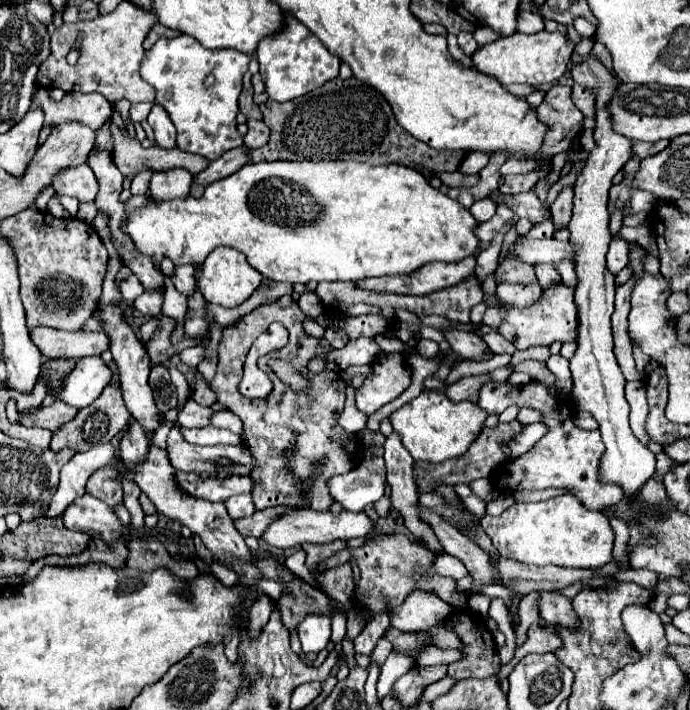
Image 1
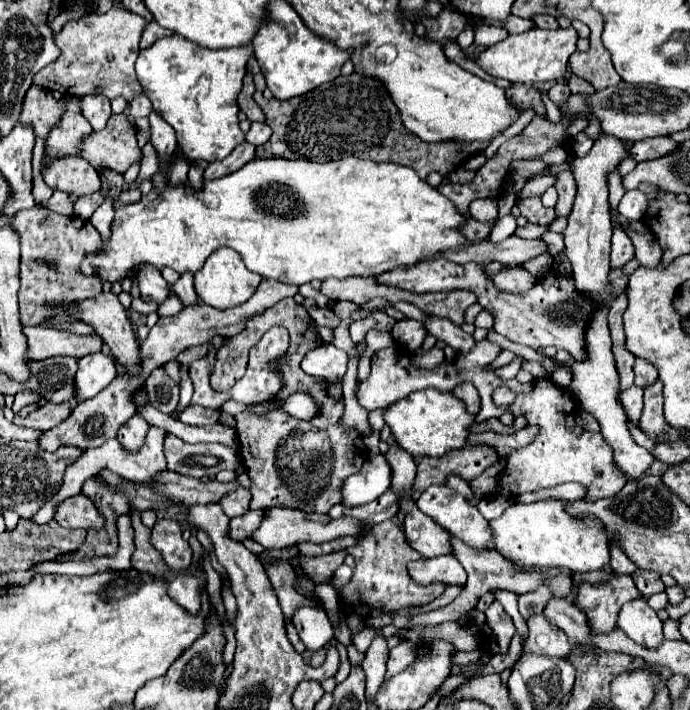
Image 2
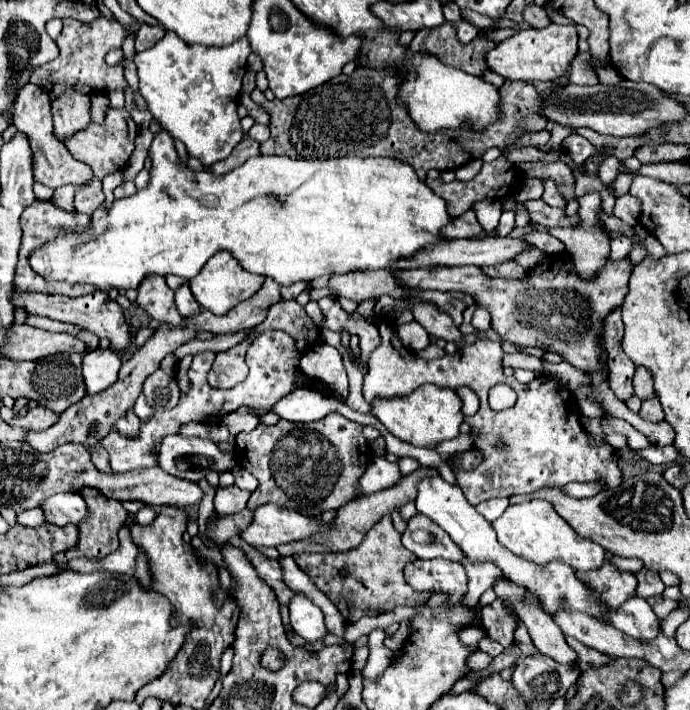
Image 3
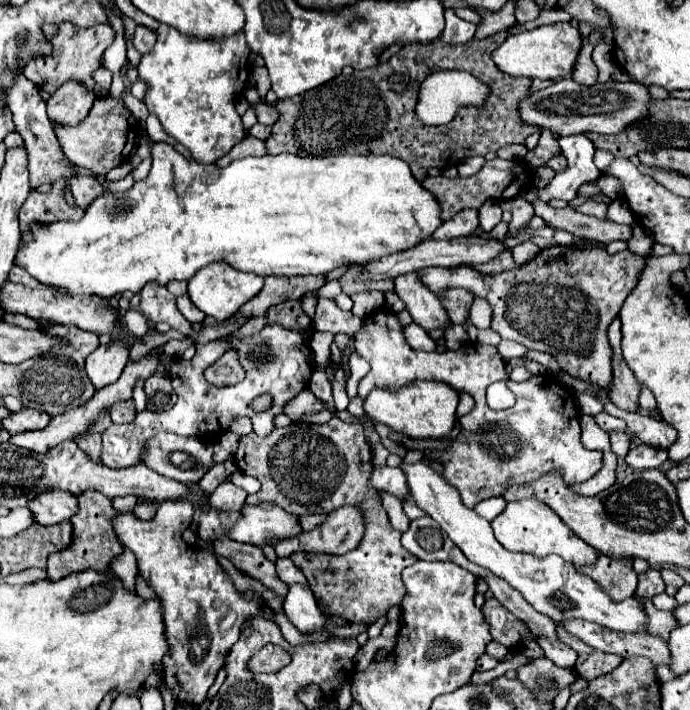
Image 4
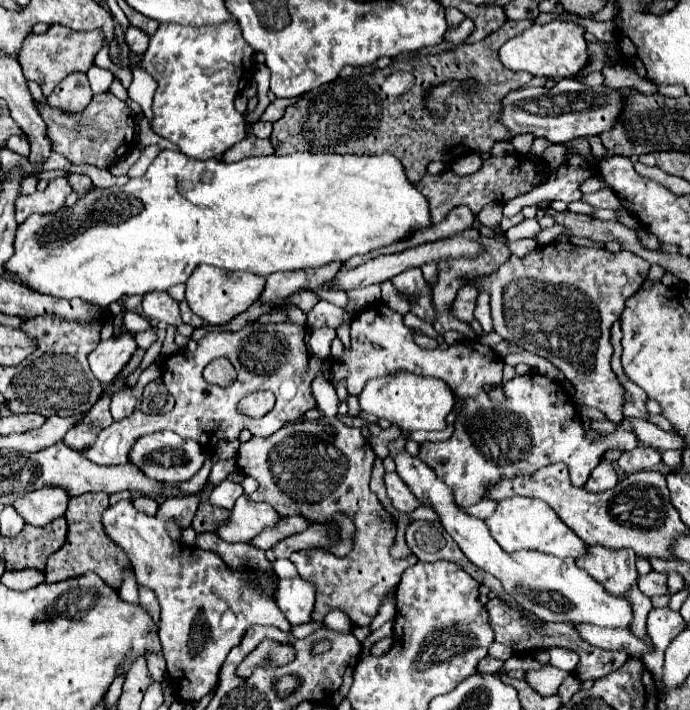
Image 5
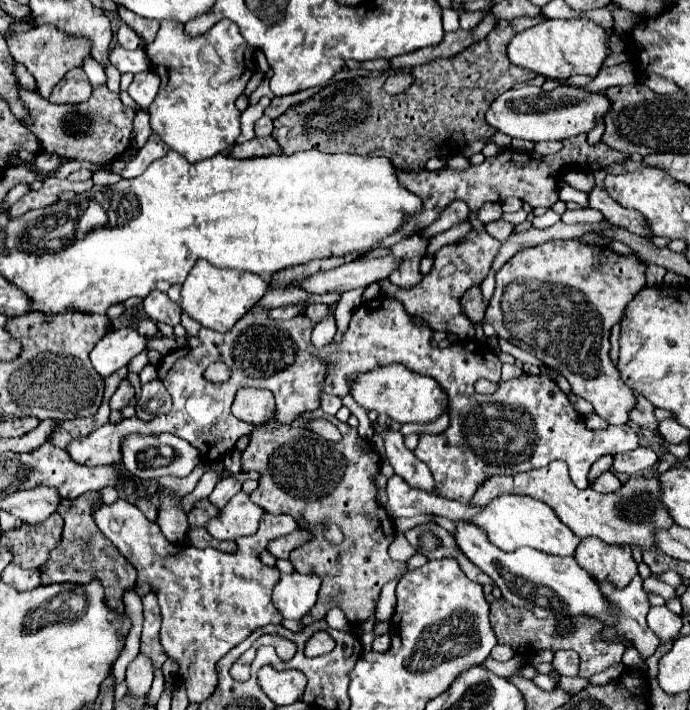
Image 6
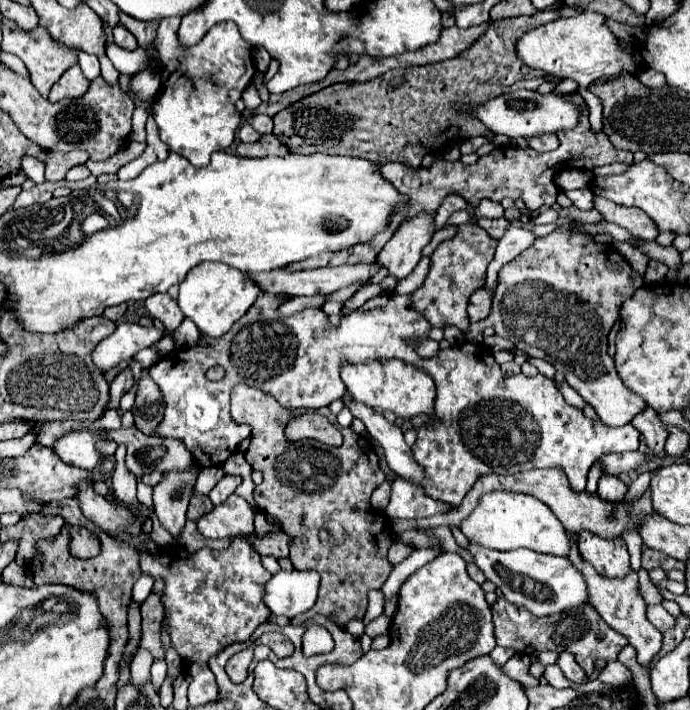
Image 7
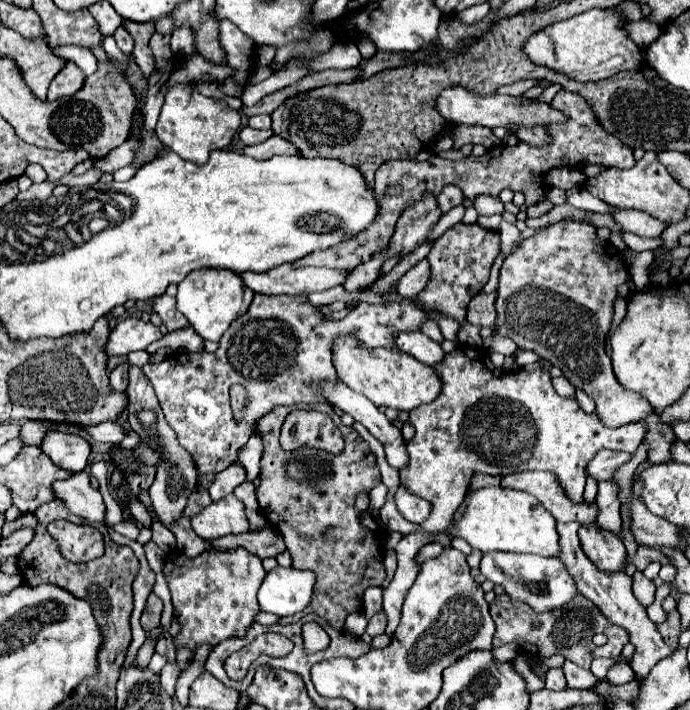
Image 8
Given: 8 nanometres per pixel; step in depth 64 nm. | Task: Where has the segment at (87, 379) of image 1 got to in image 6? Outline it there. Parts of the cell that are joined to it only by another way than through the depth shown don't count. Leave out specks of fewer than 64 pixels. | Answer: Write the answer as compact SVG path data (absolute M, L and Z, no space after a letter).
M128 326L104 336L90 352L90 360L94 370L102 378L108 378L110 374L126 366L144 348L146 348L146 338L142 338L136 332L136 328Z

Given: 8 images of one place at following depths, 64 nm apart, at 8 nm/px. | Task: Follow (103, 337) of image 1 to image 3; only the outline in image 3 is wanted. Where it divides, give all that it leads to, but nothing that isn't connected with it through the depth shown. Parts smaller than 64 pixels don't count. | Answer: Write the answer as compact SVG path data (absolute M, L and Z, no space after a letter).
M14 324L4 344L4 356L12 360L40 360L44 356L86 352L88 344L70 334L56 334L26 324Z

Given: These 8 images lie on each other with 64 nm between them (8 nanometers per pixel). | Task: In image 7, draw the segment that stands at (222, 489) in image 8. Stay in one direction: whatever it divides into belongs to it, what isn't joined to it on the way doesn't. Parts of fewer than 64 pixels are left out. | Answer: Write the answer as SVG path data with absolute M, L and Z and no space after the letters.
M224 476L224 478L212 488L212 492L208 494L210 500L212 500L212 504L214 504L214 506L220 506L230 494L234 494L234 490L240 486L240 482L242 482L240 476Z

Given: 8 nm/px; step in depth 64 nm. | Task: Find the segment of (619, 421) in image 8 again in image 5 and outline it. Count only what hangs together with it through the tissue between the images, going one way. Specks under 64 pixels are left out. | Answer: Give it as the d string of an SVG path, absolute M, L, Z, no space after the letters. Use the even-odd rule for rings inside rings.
M550 242L546 246L538 246L536 252L524 258L512 256L508 264L502 264L494 274L474 278L468 284L474 286L478 292L490 294L494 330L504 340L516 342L520 348L552 360L552 364L564 372L566 380L574 384L576 388L574 398L578 404L596 408L618 424L624 420L620 412L620 404L624 404L624 388L620 388L620 382L610 368L610 356L612 356L610 326L620 318L624 302L640 288L648 270L650 264L628 250L612 254L606 248L580 248L574 246L572 242ZM548 298L564 298L564 308L560 310L560 306L556 306L554 300Z

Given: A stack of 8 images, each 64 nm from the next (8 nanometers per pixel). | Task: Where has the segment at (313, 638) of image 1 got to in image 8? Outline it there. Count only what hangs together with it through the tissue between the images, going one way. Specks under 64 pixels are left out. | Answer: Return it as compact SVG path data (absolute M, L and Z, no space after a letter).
M278 566L266 574L264 584L260 586L260 608L262 612L272 612L278 616L298 614L312 602L314 584L314 572Z

